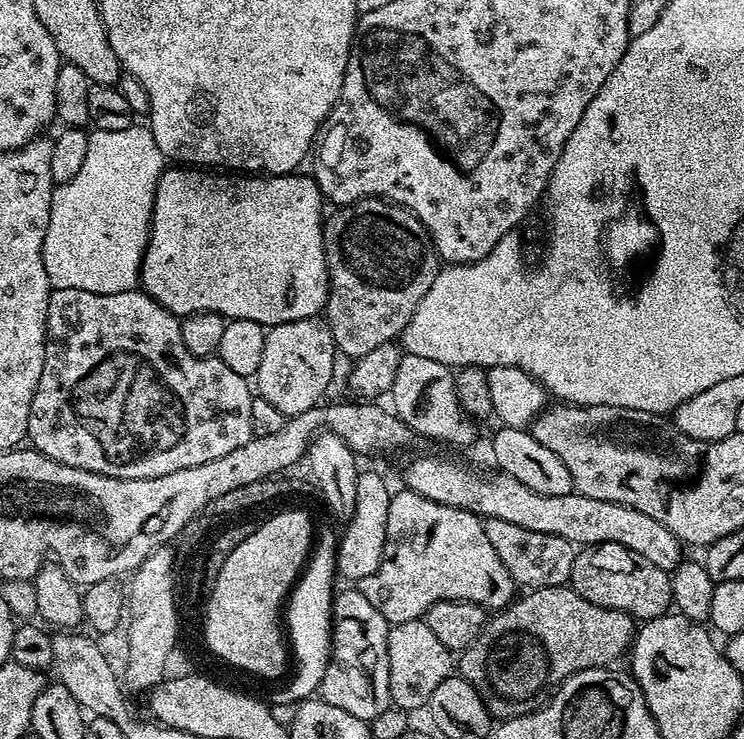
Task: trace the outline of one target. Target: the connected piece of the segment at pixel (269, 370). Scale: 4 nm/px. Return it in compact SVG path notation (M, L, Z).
M323 319L271 325L266 331L262 363L258 365L254 377L255 391L259 399L282 410L285 418L301 416L325 399L324 391L331 386L332 375L336 372L336 360L338 361L338 349L332 332Z

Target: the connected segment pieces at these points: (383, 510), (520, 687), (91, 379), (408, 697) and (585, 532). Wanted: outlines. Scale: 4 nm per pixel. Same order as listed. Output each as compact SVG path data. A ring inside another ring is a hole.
M357 471L358 487L354 489L354 514L343 525L342 535L336 546L336 571L348 582L370 578L382 566L382 554L386 550L386 518L390 518L390 502L393 489L376 472Z
M561 586L558 588L533 588L525 591L519 598L513 599L512 603L506 608L501 608L495 613L496 616L487 621L482 630L482 634L467 648L467 650L459 653L458 656L458 672L465 680L469 680L474 686L474 690L478 690L478 694L482 698L484 705L488 707L488 712L500 722L521 716L527 712L532 712L540 707L545 700L549 699L550 693L559 688L562 681L570 678L576 672L582 670L590 670L591 668L603 668L611 665L612 660L616 660L620 655L627 653L632 647L632 642L636 638L638 631L637 621L632 619L630 614L626 614L622 610L610 610L602 606L594 606L594 602L586 602L586 598L582 598L570 586Z
M65 288L49 291L42 378L38 378L38 390L34 390L34 398L30 402L27 439L31 447L42 455L49 456L54 462L62 462L78 470L90 470L94 474L110 478L135 480L158 478L162 474L174 474L174 470L202 466L202 462L214 462L214 458L222 458L222 454L230 454L230 450L238 450L238 446L246 446L246 442L252 440L250 406L253 399L254 388L249 377L234 374L234 370L230 370L230 366L226 366L226 362L222 362L219 355L195 356L190 354L190 350L186 350L182 342L180 320L147 292L133 290L118 294L94 294L86 290Z
M424 619L394 624L388 630L390 650L390 698L393 705L405 710L423 709L445 678L453 675L454 654L426 626Z
M420 456L408 464L404 472L407 491L422 494L442 506L465 508L481 518L502 518L502 522L514 522L514 526L526 526L526 530L538 530L538 534L554 534L566 538L573 546L595 546L617 544L642 554L649 562L654 562L670 574L682 563L679 540L662 522L654 522L650 514L622 506L618 502L606 502L598 498L586 498L579 494L570 496L547 496L522 486L518 478L499 470L491 470L483 476L471 472L460 464L439 460L436 456Z

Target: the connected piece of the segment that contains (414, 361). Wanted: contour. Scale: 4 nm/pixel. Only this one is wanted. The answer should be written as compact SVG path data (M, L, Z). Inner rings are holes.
M403 355L398 374L394 374L391 400L391 411L395 412L417 437L426 436L430 440L441 440L444 444L472 444L476 440L477 425L458 402L456 378L449 365L434 362L434 358Z

